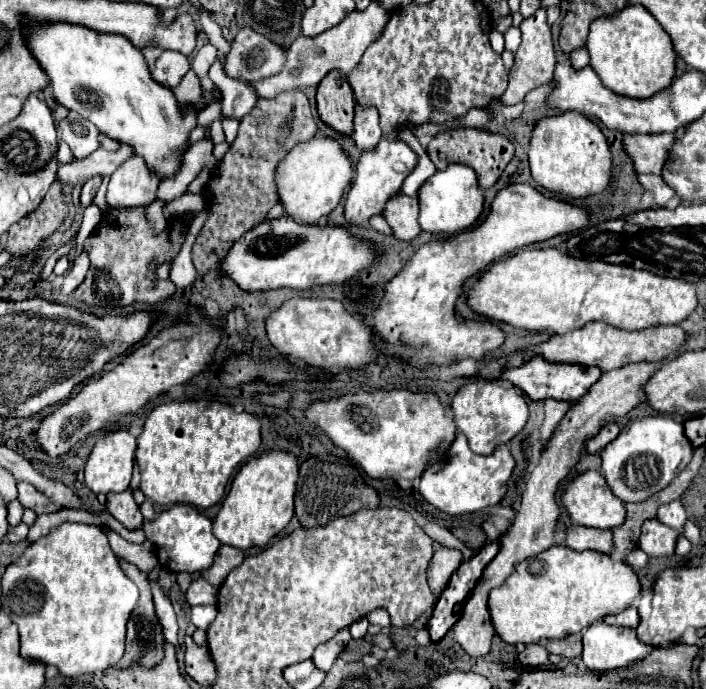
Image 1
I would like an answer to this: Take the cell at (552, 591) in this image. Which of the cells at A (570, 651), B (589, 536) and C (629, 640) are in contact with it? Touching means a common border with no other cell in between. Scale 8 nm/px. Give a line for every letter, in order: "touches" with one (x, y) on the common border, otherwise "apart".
A: touches (564, 637)
B: touches (586, 549)
C: touches (591, 623)

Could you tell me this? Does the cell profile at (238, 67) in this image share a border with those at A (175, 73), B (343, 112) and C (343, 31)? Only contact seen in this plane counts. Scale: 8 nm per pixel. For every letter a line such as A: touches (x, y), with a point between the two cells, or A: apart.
A: apart
B: apart
C: touches (278, 71)

